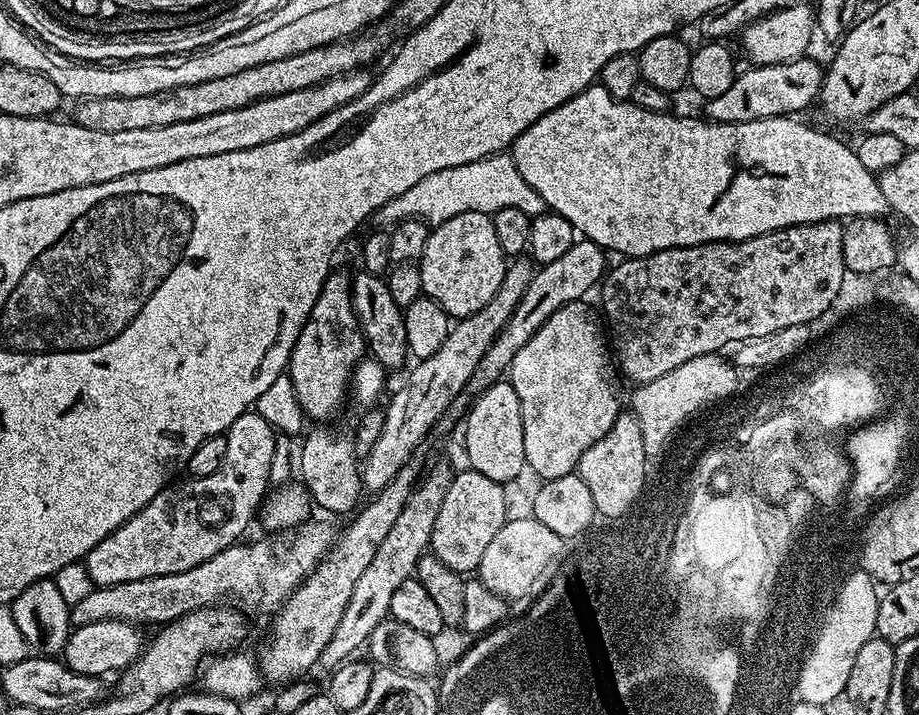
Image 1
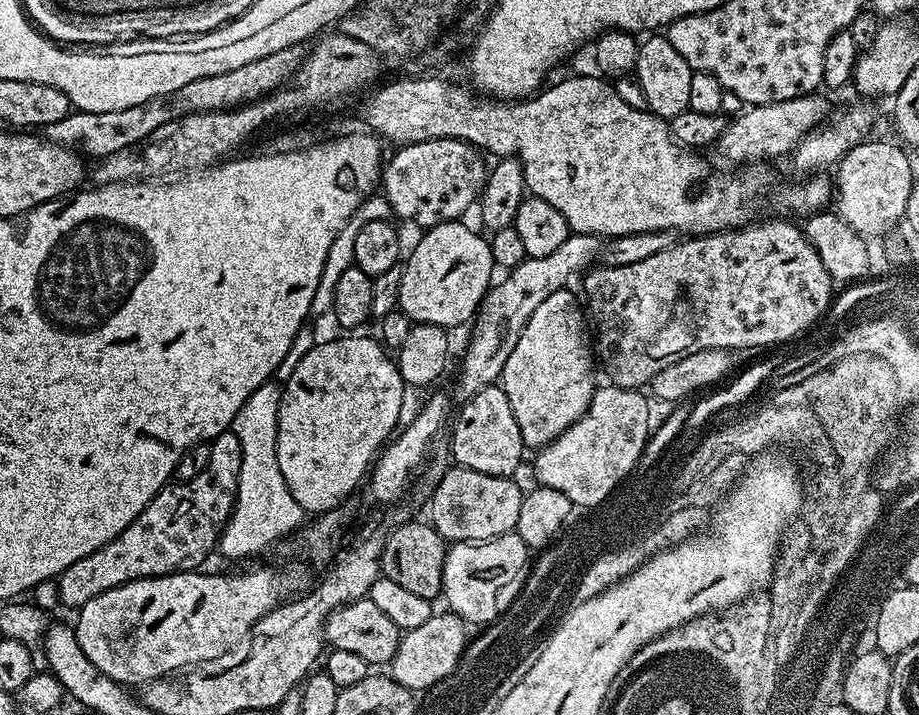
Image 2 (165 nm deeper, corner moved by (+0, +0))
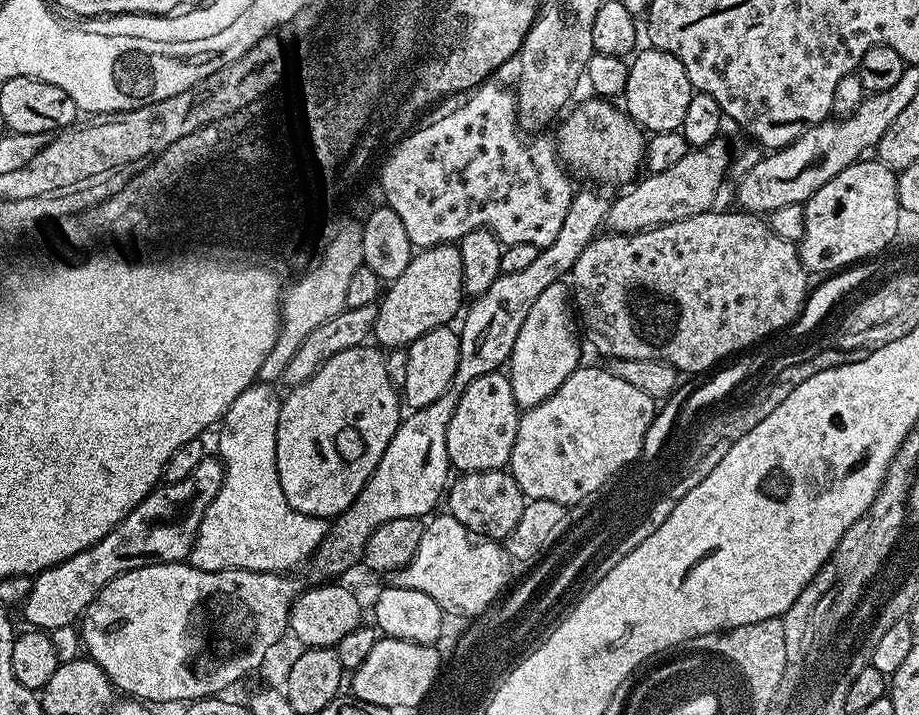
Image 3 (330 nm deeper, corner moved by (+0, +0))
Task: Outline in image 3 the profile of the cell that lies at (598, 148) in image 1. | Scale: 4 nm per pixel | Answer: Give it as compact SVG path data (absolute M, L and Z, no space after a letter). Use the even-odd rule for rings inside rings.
M591 99L592 100L582 101L576 109L573 107L571 111L559 121L559 124L561 123L560 129L554 132L556 151L565 169L567 169L569 173L575 174L575 172L577 172L578 175L585 176L588 180L601 180L604 184L625 183L624 185L627 185L629 182L637 179L638 173L636 173L636 171L641 171L644 163L646 133L640 125L633 122L623 107L616 105L615 108L615 106L612 105L615 103L613 103L611 99Z

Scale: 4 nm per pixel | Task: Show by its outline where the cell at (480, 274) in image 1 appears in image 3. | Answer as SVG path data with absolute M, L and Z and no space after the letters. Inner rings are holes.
M449 242L433 248L421 248L413 255L410 266L406 266L406 270L402 270L402 274L398 274L398 278L387 285L379 301L375 343L388 350L413 344L422 334L451 325L456 311L458 316L465 300L459 247Z

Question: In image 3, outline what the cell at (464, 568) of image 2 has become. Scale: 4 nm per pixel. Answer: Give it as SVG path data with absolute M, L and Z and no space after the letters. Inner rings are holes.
M436 514L424 524L422 542L418 542L414 558L410 558L405 568L387 573L386 580L394 588L422 590L422 594L434 598L434 602L438 602L440 609L449 617L477 618L485 615L505 595L512 568L514 561L508 557L503 543L487 538L474 542L458 518Z

